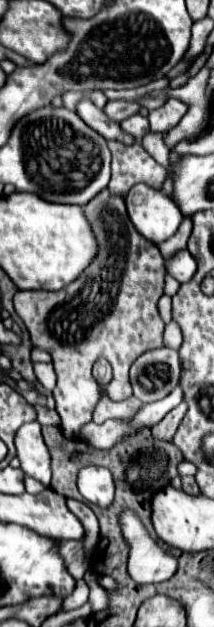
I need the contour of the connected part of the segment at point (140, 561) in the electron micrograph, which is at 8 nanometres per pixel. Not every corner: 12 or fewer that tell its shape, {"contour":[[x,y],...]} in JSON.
{"contour":[[134,510],[118,516],[128,572],[140,584],[170,580],[178,560]]}

